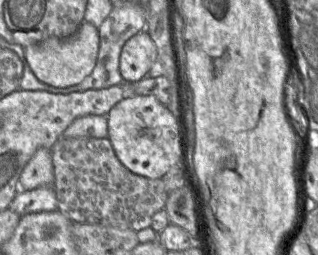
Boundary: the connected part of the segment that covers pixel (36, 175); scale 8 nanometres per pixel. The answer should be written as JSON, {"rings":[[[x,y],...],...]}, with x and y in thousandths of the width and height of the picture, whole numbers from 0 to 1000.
{"rings":[[[119,584],[72,659],[60,694],[63,745],[104,745],[170,714],[160,588]]]}

